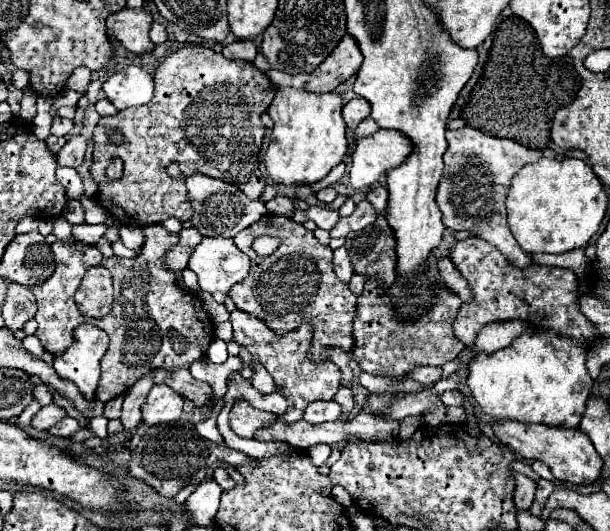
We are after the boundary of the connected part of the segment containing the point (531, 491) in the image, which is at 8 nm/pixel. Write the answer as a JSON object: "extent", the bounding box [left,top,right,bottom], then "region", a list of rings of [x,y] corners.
{"extent":[513,473,535,511],"region":[[[515,473],[515,481],[517,481],[515,497],[513,497],[515,507],[519,511],[527,511],[527,509],[531,509],[531,503],[535,499],[535,483],[529,477],[519,475],[519,473]]]}

